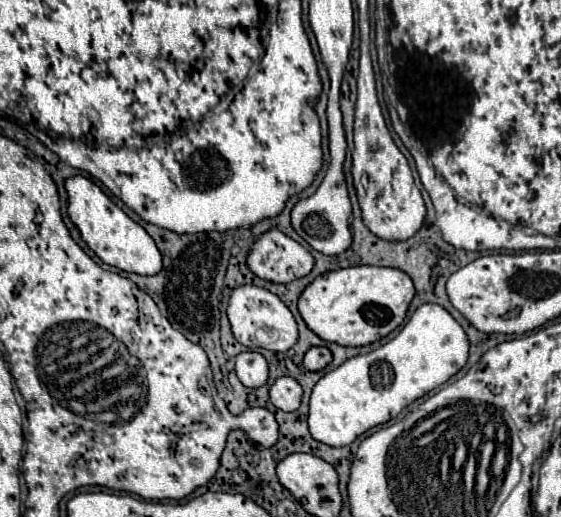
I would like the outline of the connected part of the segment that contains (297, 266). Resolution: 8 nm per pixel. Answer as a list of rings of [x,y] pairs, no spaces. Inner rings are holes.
[[[270,229],[252,243],[246,257],[246,267],[260,279],[272,283],[290,283],[312,271],[314,257],[308,249],[292,241],[282,231]]]

